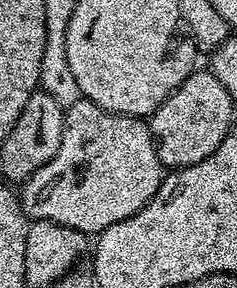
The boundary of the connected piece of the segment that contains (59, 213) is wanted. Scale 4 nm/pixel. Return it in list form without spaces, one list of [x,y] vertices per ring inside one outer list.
[[[85,99],[65,106],[64,135],[60,151],[27,179],[20,189],[22,210],[30,221],[51,221],[72,227],[87,235],[104,232],[112,223],[120,223],[136,215],[156,195],[164,176],[164,167],[156,151],[149,124],[141,117],[125,117],[108,113]]]

